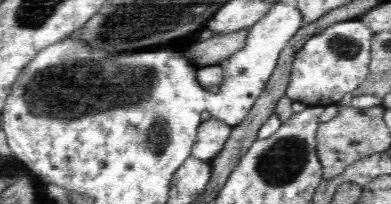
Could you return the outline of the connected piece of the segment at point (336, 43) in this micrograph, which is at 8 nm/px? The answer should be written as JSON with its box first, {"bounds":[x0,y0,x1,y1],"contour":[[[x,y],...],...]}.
{"bounds":[286,19,374,106],"contour":[[[360,19],[341,20],[313,35],[294,54],[286,96],[306,106],[336,104],[346,93],[362,85],[369,75],[374,32]]]}

